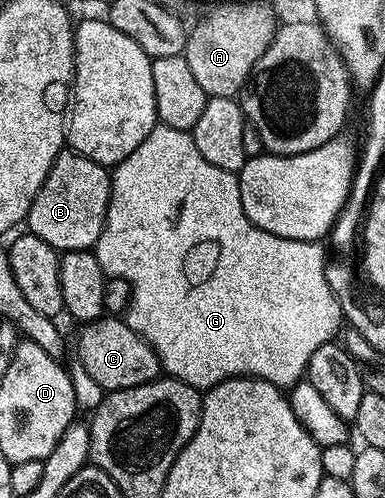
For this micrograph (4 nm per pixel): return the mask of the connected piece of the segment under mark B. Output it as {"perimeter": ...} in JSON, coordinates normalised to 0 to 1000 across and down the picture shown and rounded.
{"perimeter":[[[153,309],[68,428],[65,452],[75,468],[104,474],[104,482],[153,506],[234,502],[252,494],[275,448],[288,355],[278,335],[229,321],[213,309]]]}

